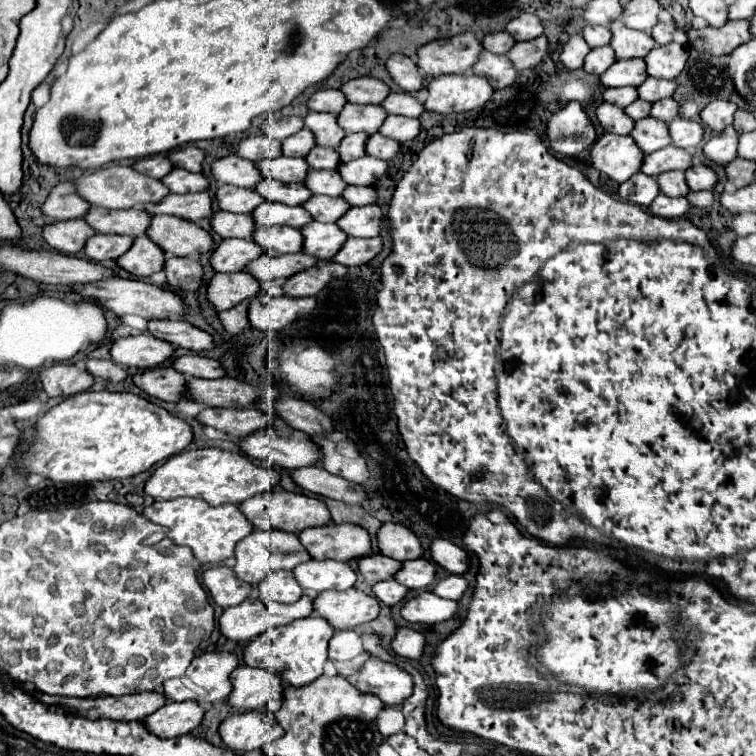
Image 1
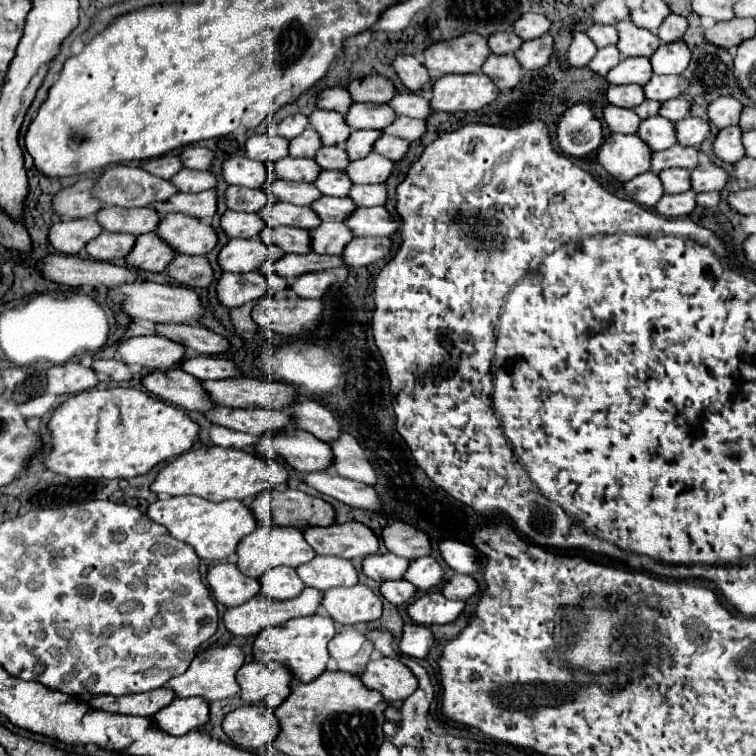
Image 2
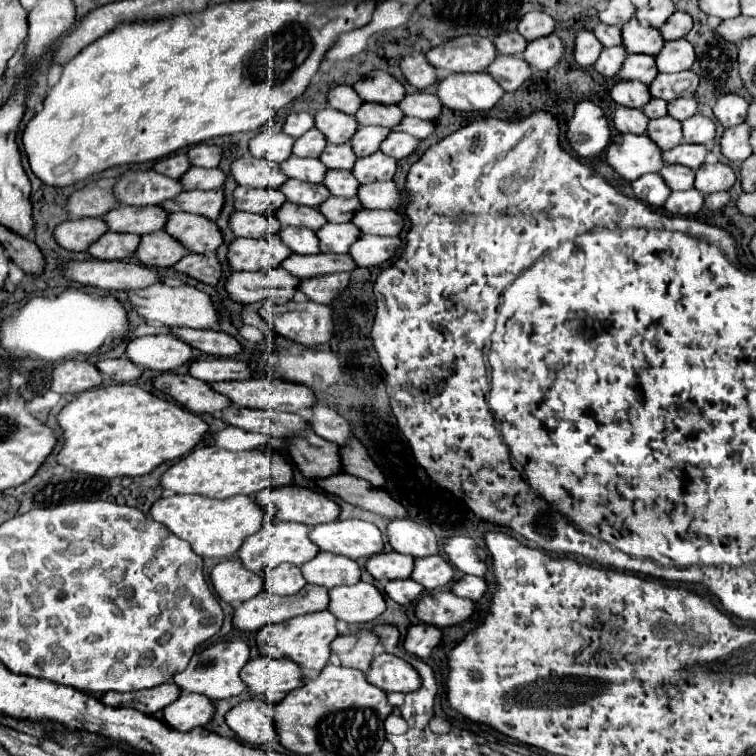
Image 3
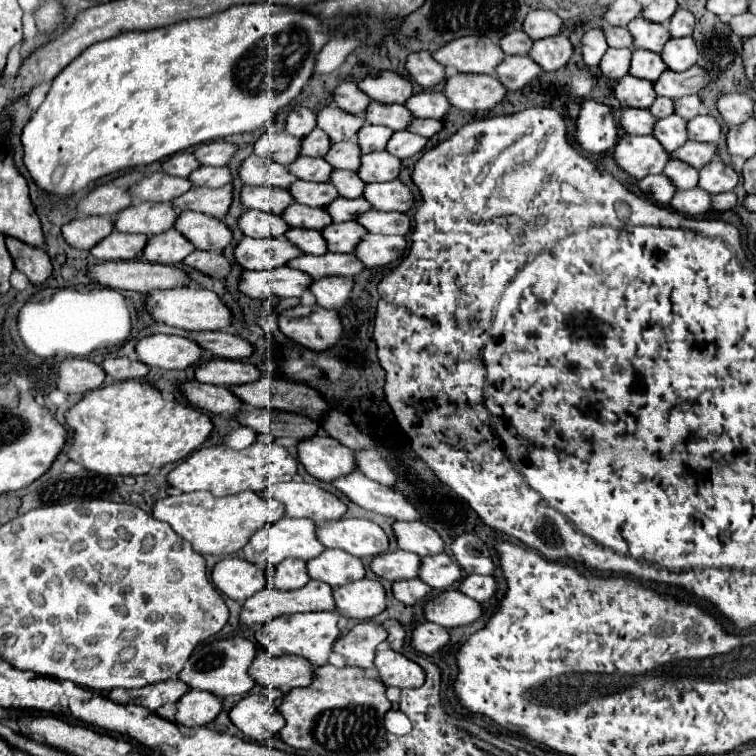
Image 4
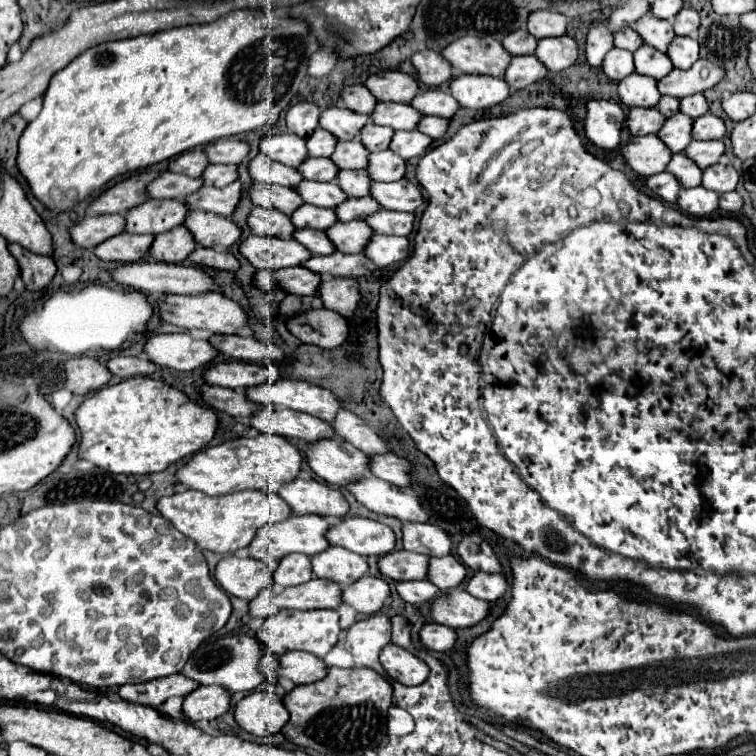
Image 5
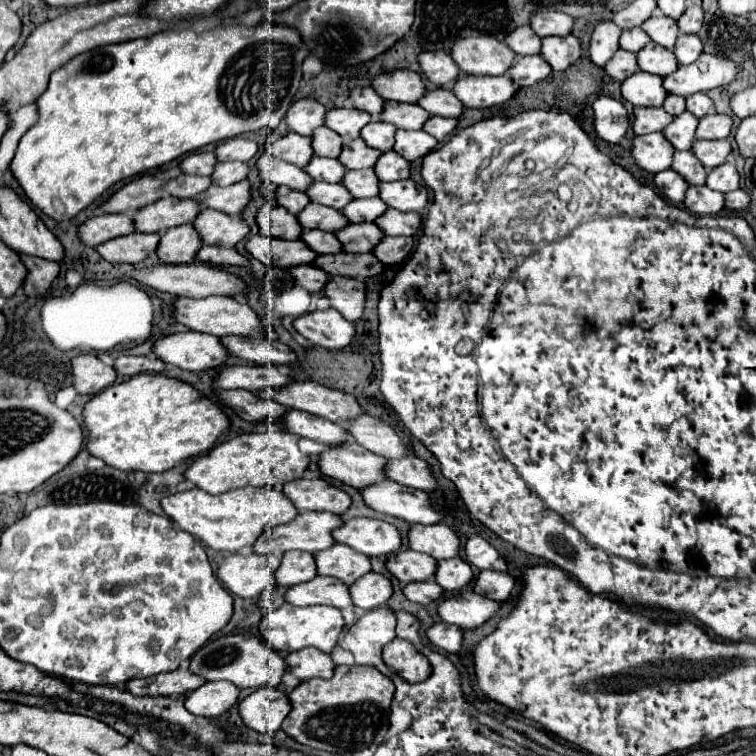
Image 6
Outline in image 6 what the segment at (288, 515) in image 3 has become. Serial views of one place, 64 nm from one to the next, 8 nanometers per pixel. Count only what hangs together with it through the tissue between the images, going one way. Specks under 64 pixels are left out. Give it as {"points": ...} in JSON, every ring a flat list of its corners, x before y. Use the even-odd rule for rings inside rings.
{"points":[[324,478,292,480,284,484,282,492,298,508,298,512,318,510,342,516,352,504,350,496,342,488,328,484]]}

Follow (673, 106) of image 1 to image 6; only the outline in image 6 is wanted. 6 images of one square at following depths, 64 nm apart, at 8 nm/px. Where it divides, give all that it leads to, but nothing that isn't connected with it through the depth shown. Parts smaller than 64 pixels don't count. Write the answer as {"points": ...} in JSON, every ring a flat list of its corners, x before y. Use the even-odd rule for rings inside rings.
{"points":[[692,94,686,98,686,110,692,112,696,118,702,118,714,112,714,104,706,94]]}

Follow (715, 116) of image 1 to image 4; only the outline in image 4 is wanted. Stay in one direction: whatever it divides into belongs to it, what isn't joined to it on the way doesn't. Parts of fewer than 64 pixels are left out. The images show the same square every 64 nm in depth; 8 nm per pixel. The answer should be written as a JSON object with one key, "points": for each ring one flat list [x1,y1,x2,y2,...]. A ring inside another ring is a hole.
{"points":[[724,94,718,98,718,112,726,124,736,126,752,116,752,100,746,94]]}

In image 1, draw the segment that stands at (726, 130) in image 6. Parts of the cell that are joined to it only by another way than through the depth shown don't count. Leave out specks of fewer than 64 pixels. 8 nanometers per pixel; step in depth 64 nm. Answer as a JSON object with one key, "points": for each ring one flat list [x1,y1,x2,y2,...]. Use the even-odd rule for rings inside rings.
{"points":[[678,118,668,124,672,144,678,148,696,148,702,140,702,126,694,120]]}

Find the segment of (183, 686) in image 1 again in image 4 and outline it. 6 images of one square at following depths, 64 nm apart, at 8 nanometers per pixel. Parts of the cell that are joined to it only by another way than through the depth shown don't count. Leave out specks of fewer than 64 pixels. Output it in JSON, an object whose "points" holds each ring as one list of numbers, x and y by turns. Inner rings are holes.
{"points":[[236,636,236,638,226,638,226,640,216,640,212,644,198,646,196,652,192,652,190,660,178,674,178,678,190,688,190,690,204,690,212,692,220,698,234,696,234,694,246,694,250,692,252,680,248,680,248,664,256,658,256,648,250,640]]}

